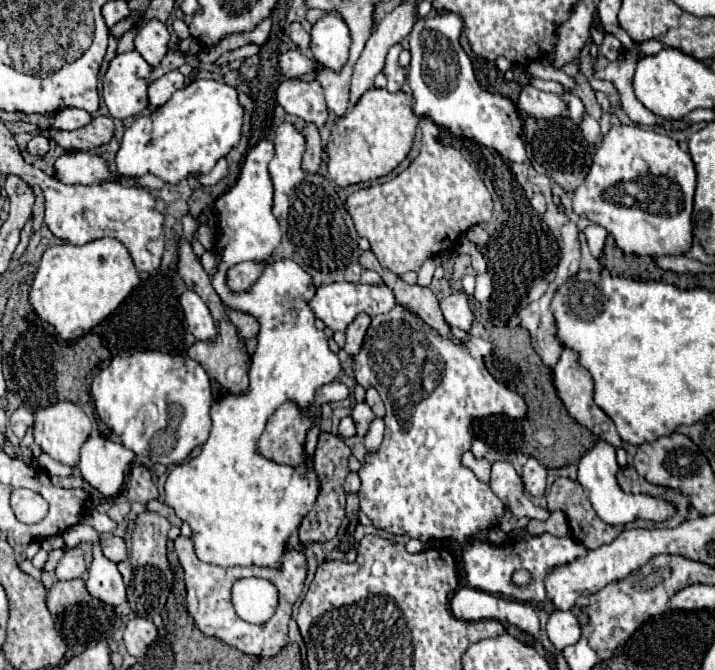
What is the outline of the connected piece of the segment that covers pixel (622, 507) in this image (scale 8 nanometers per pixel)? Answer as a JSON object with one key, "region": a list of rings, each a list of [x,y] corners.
{"region":[[[598,441],[594,445],[594,449],[590,449],[578,463],[578,483],[582,485],[586,497],[590,499],[590,503],[594,507],[594,511],[598,513],[598,517],[604,523],[626,525],[638,517],[640,519],[652,519],[652,521],[664,521],[664,519],[672,517],[672,505],[668,505],[668,501],[648,497],[646,494],[624,493],[616,481],[616,473],[618,473],[616,453],[614,453],[612,445],[608,445],[606,441]]]}

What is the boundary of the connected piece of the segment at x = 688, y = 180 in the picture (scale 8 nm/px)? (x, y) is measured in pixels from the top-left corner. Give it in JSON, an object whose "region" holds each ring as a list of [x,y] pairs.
{"region":[[[612,127],[608,135],[602,137],[594,163],[590,167],[592,177],[576,189],[576,213],[586,215],[592,223],[602,225],[610,235],[614,235],[616,245],[624,253],[634,255],[684,255],[692,243],[692,201],[696,191],[696,169],[686,151],[668,137],[668,133],[658,133],[656,129]]]}

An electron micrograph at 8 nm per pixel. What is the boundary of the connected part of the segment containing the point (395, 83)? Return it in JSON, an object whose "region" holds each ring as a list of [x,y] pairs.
{"region":[[[396,43],[390,47],[388,51],[388,57],[386,57],[386,67],[384,67],[384,73],[388,77],[388,91],[400,91],[402,83],[404,83],[404,69],[398,65],[398,55],[402,51],[402,45]]]}

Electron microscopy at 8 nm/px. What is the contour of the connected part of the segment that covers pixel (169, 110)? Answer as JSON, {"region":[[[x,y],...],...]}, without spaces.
{"region":[[[198,79],[186,85],[184,89],[178,89],[172,99],[158,107],[150,115],[142,115],[136,123],[132,123],[120,143],[120,149],[116,153],[116,169],[120,175],[156,175],[164,183],[178,185],[188,175],[206,175],[212,171],[218,159],[222,159],[238,141],[242,131],[242,117],[244,107],[238,101],[238,91],[228,85],[214,79]]]}

